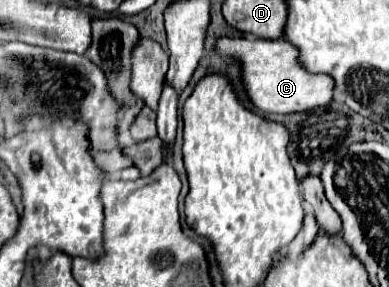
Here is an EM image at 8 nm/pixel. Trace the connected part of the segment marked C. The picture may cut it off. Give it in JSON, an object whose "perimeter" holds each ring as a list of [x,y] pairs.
{"perimeter":[[[223,36],[215,40],[215,52],[219,56],[235,58],[241,64],[243,88],[249,96],[249,102],[261,112],[289,114],[311,110],[329,104],[333,96],[333,78],[325,74],[303,72],[303,68],[297,64],[297,50],[283,38],[265,40],[257,36],[241,36],[241,38]]]}

